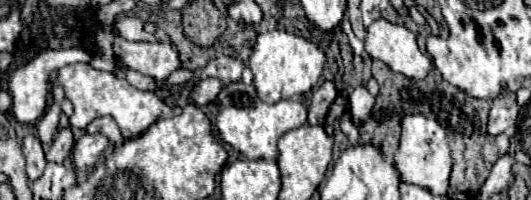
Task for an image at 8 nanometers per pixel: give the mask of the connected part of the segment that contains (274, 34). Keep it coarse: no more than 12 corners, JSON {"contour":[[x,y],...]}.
{"contour":[[283,29],[259,33],[249,59],[267,103],[319,83],[325,53]]}

